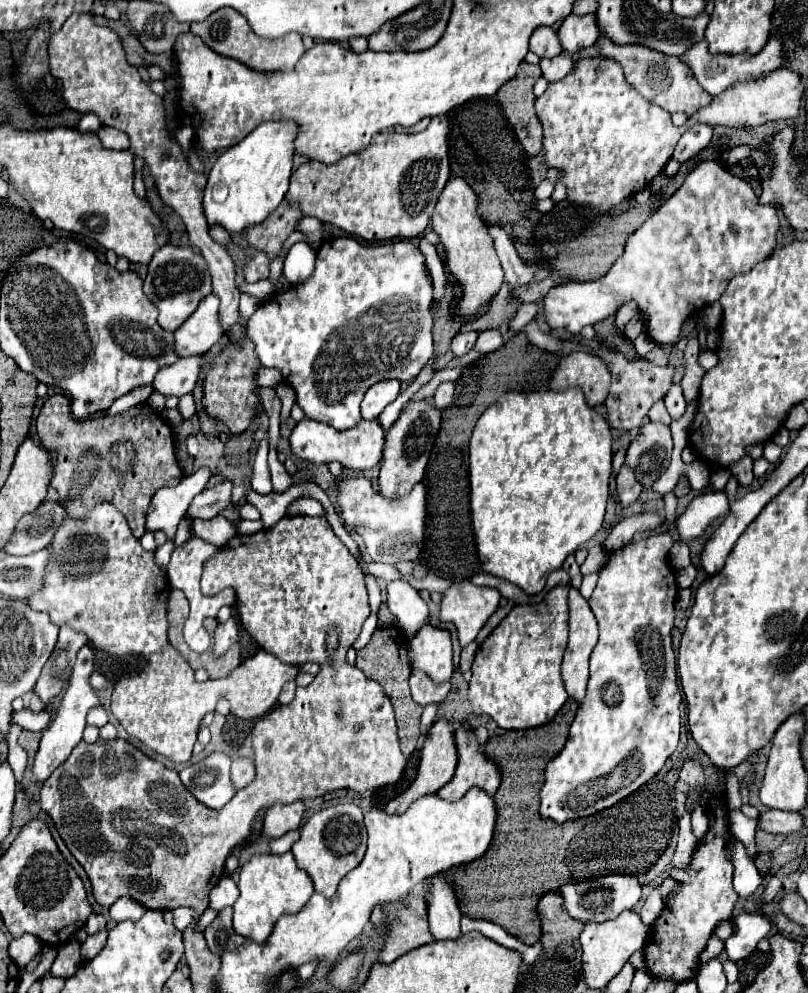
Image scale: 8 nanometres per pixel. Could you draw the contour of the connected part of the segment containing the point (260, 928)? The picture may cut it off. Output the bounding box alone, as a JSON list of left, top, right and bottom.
[233,852,313,942]

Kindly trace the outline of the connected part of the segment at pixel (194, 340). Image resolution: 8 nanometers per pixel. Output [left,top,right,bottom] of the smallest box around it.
[173,294,223,358]

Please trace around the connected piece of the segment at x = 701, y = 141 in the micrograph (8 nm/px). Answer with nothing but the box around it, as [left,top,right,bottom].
[673,124,713,162]

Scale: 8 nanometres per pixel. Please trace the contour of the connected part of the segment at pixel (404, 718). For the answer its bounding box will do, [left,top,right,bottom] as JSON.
[355,626,423,756]

